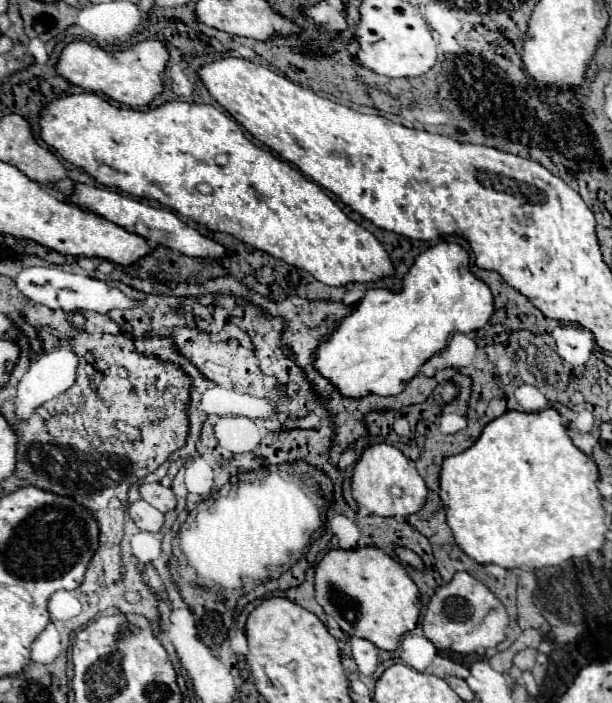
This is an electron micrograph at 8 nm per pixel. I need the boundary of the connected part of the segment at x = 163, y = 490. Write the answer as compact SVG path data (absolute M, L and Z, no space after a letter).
M158 482L156 484L142 484L140 494L142 494L142 500L146 500L154 508L158 508L160 512L170 512L176 508L174 492Z

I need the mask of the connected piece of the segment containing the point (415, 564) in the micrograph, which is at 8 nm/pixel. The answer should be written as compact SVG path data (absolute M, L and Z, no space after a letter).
M396 546L396 556L398 556L398 560L400 562L404 562L404 564L410 564L414 570L420 570L420 572L424 572L426 570L426 566L424 566L424 562L422 562L422 558L416 554L416 552L412 552L412 550L408 550L408 548L404 548L404 546Z

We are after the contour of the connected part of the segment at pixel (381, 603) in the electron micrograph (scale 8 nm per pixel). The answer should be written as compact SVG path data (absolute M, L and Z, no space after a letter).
M374 546L330 550L316 566L316 600L348 636L366 638L382 650L396 650L402 634L418 624L418 588L404 566Z

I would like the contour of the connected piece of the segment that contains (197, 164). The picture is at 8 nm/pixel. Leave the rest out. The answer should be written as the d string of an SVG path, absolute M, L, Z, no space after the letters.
M72 94L72 96L64 96L64 98L56 98L50 104L46 104L40 110L40 138L54 148L66 162L86 170L96 182L108 186L108 188L118 188L130 196L138 196L138 198L146 198L146 200L156 200L162 206L174 210L174 212L182 212L182 216L194 220L196 224L206 226L212 232L226 232L232 234L234 238L250 244L252 248L258 248L262 252L272 254L278 260L284 260L290 266L302 268L306 272L310 272L316 280L328 284L328 286L346 286L346 284L354 284L354 282L376 282L382 276L390 276L394 274L392 262L384 250L384 246L374 238L374 234L370 234L368 230L364 230L362 226L358 226L354 220L350 220L322 190L318 184L306 180L298 170L294 170L292 166L288 166L286 162L278 160L270 150L250 142L246 138L246 134L242 132L240 124L236 120L232 120L230 116L226 116L224 112L220 112L214 106L206 106L206 104L194 104L194 102L166 102L158 108L152 110L130 110L124 106L114 106L108 100L100 98L98 94Z

